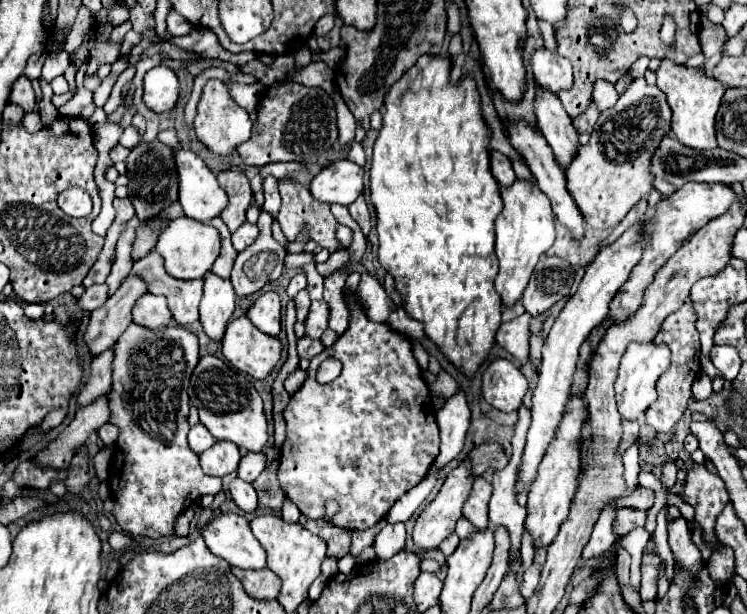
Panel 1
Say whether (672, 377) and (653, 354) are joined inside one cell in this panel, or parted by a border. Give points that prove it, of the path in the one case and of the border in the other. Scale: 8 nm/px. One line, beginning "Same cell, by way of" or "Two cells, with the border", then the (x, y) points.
Two cells, with the border (643, 420), (647, 408), (657, 399), (656, 383), (671, 363), (669, 347), (666, 344), (659, 344), (654, 341)

